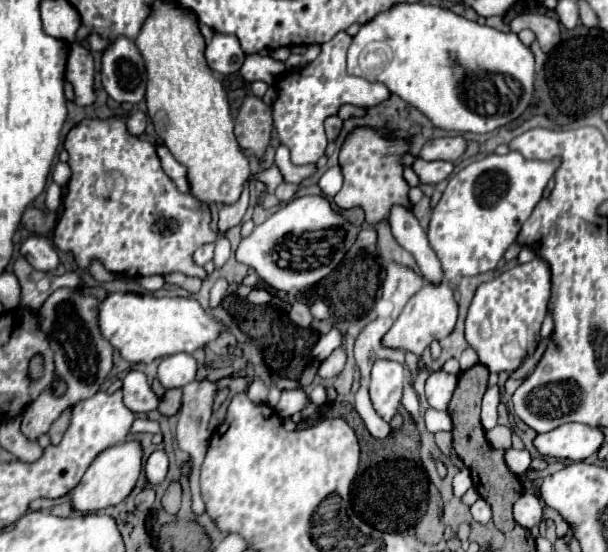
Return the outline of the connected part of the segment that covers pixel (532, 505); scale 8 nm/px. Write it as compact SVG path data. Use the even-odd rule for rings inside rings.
M524 493L524 495L514 503L514 519L516 519L522 527L526 527L526 529L534 527L534 525L540 521L540 517L542 517L542 505L540 505L538 497L534 497L534 495L530 495L530 493Z

